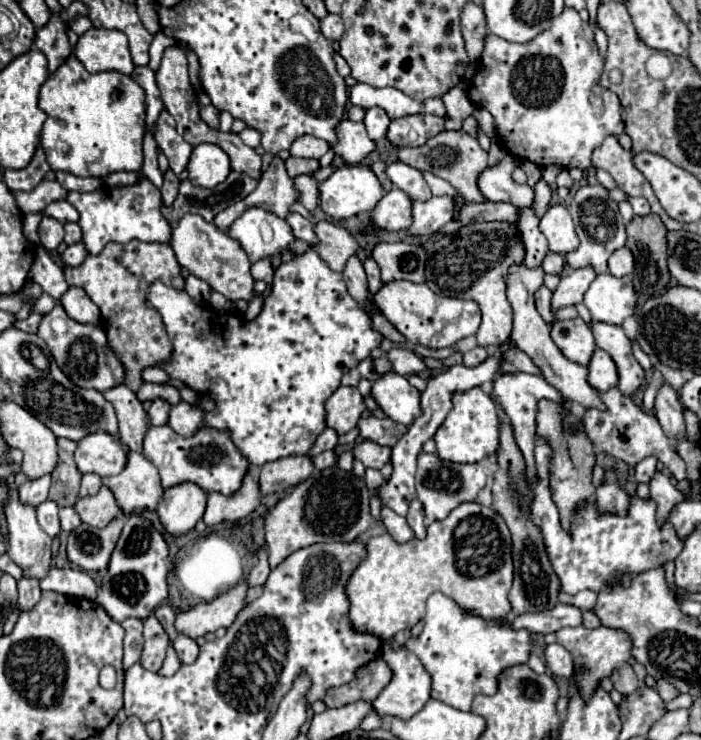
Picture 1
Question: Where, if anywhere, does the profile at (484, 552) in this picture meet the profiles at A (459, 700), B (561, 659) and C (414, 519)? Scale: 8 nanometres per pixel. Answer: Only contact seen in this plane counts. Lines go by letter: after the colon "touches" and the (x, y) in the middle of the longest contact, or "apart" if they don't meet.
A: touches (456, 605)
B: apart
C: touches (425, 534)

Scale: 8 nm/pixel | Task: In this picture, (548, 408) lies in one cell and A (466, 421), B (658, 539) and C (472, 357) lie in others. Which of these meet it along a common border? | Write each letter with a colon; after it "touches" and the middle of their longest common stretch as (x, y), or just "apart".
A: apart
B: touches (551, 495)
C: apart

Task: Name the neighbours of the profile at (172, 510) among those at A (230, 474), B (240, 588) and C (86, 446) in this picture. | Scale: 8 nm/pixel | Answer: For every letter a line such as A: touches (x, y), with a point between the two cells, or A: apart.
A: touches (188, 481)
B: apart
C: apart

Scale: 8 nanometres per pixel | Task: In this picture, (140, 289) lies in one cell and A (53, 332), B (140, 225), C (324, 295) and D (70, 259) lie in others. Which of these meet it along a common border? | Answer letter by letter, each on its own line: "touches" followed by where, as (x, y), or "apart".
A: touches (113, 351)
B: touches (128, 241)
C: touches (160, 313)
D: touches (77, 265)

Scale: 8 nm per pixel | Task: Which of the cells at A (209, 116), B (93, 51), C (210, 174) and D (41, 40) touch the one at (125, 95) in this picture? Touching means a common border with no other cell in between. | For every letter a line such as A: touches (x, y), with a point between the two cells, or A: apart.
A: apart
B: touches (98, 71)
C: apart
D: touches (61, 63)

